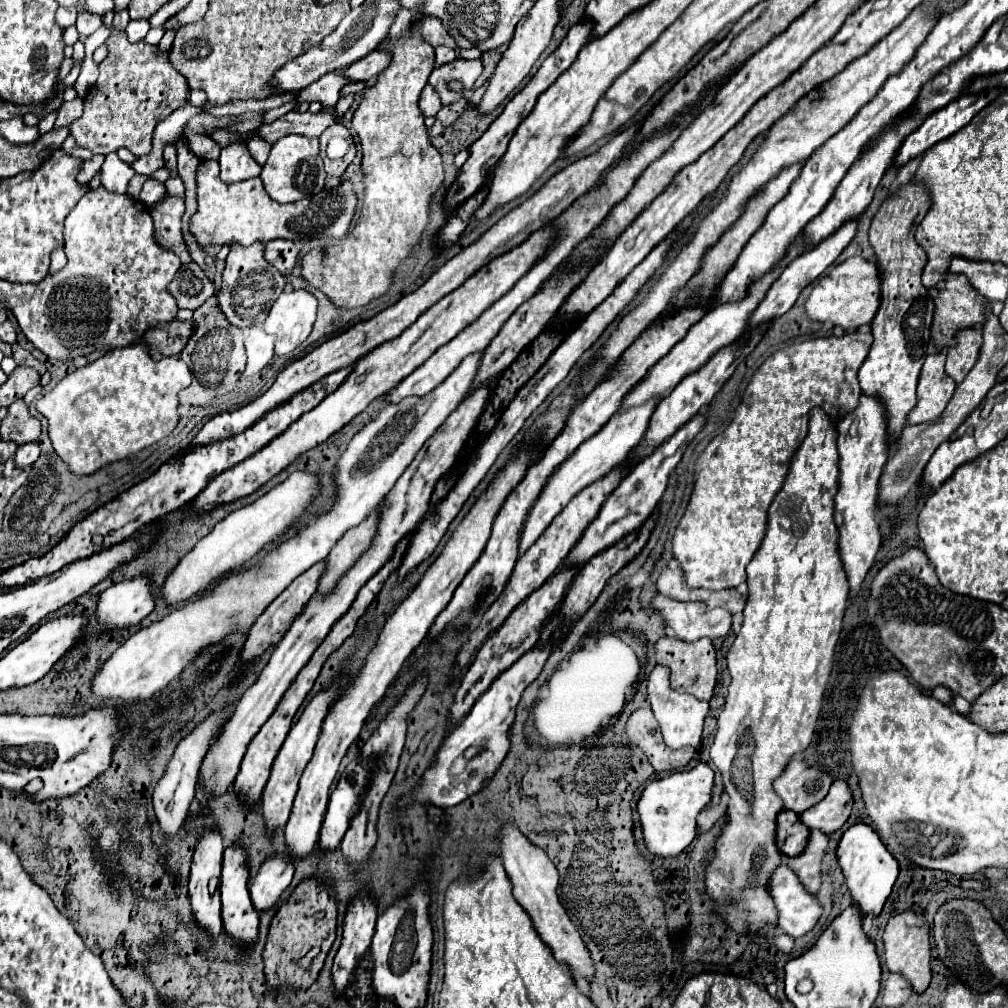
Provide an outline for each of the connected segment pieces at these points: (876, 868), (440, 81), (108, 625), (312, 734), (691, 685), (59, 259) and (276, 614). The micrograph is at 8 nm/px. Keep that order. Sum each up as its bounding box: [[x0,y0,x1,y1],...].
[[836,823,898,917],[428,59,482,105],[94,575,154,631],[262,687,340,837],[654,637,716,701],[50,249,67,274],[242,561,324,661]]

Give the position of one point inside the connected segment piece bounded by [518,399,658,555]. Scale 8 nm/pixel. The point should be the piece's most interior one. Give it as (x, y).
(608, 448)

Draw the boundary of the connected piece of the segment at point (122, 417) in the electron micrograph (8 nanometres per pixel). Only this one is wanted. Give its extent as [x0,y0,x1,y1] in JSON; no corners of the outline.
[36,343,192,475]

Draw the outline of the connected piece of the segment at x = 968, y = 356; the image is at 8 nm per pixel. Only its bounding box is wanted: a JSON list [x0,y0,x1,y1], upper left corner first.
[946,327,982,383]

